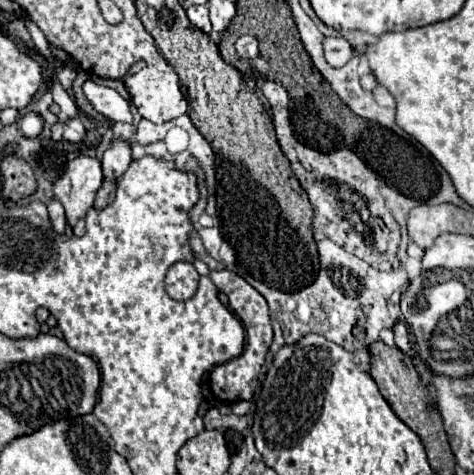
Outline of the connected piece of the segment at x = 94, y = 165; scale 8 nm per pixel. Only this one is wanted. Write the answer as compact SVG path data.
M77 156L67 164L67 170L55 182L53 194L65 206L67 222L75 226L79 218L93 206L95 194L103 182L101 160L95 156Z

